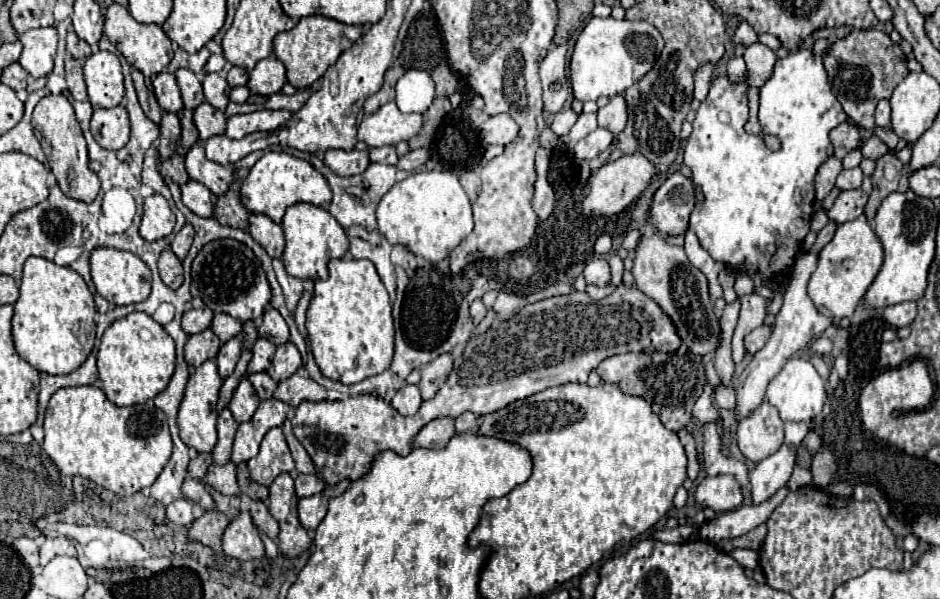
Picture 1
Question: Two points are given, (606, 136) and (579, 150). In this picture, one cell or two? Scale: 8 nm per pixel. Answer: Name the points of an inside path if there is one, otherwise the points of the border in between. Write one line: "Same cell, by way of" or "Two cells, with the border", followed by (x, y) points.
Same cell, by way of (593, 144)

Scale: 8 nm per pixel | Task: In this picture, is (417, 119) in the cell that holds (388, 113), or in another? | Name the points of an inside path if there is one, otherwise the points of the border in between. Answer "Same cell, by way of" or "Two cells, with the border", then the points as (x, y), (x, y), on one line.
Same cell, by way of (402, 119)

